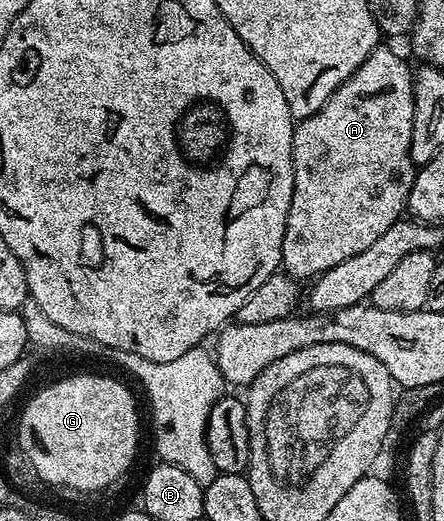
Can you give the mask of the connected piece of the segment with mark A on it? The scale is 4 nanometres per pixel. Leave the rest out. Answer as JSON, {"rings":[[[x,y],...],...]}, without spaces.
{"rings":[[[386,45],[377,47],[312,117],[297,120],[292,137],[292,205],[288,209],[282,246],[285,274],[299,281],[313,280],[332,269],[332,265],[340,265],[340,261],[364,253],[368,245],[384,237],[393,223],[403,218],[416,174],[416,165],[410,156],[413,124],[414,71]]]}

